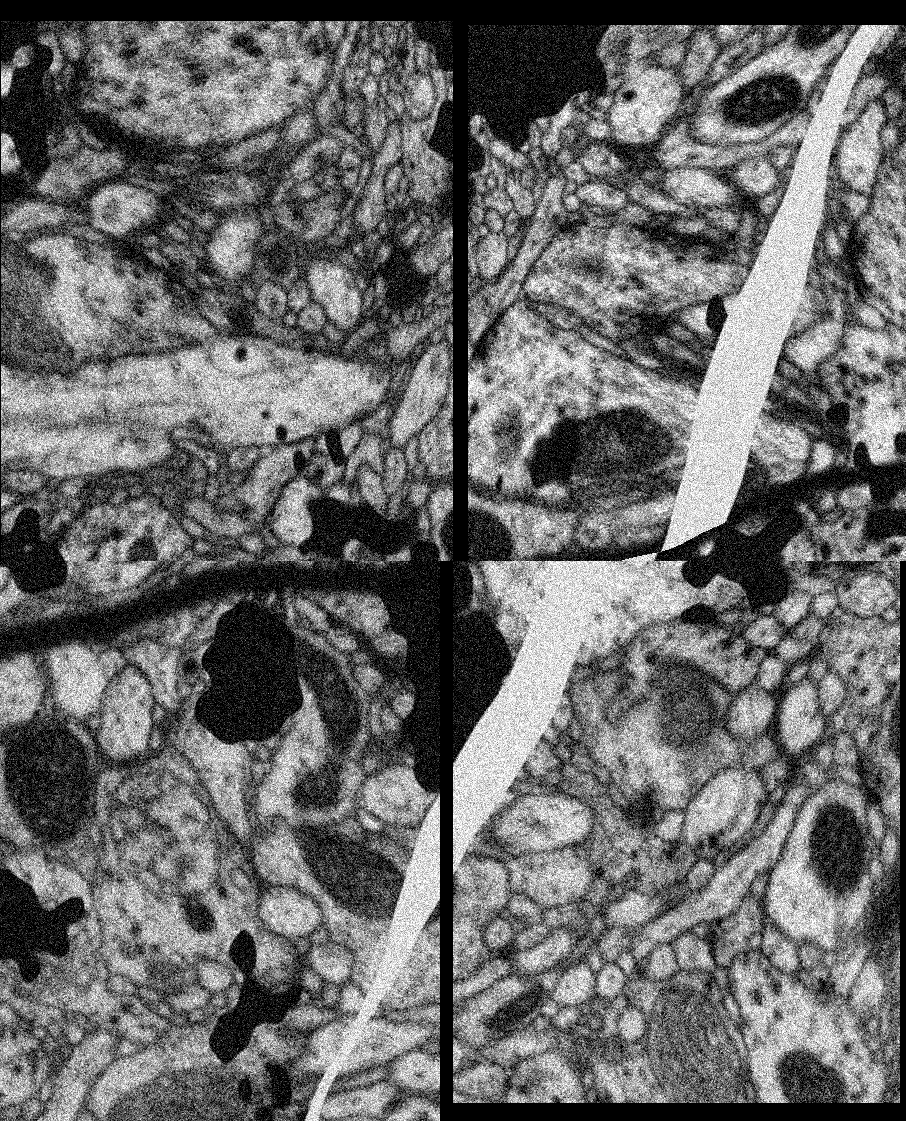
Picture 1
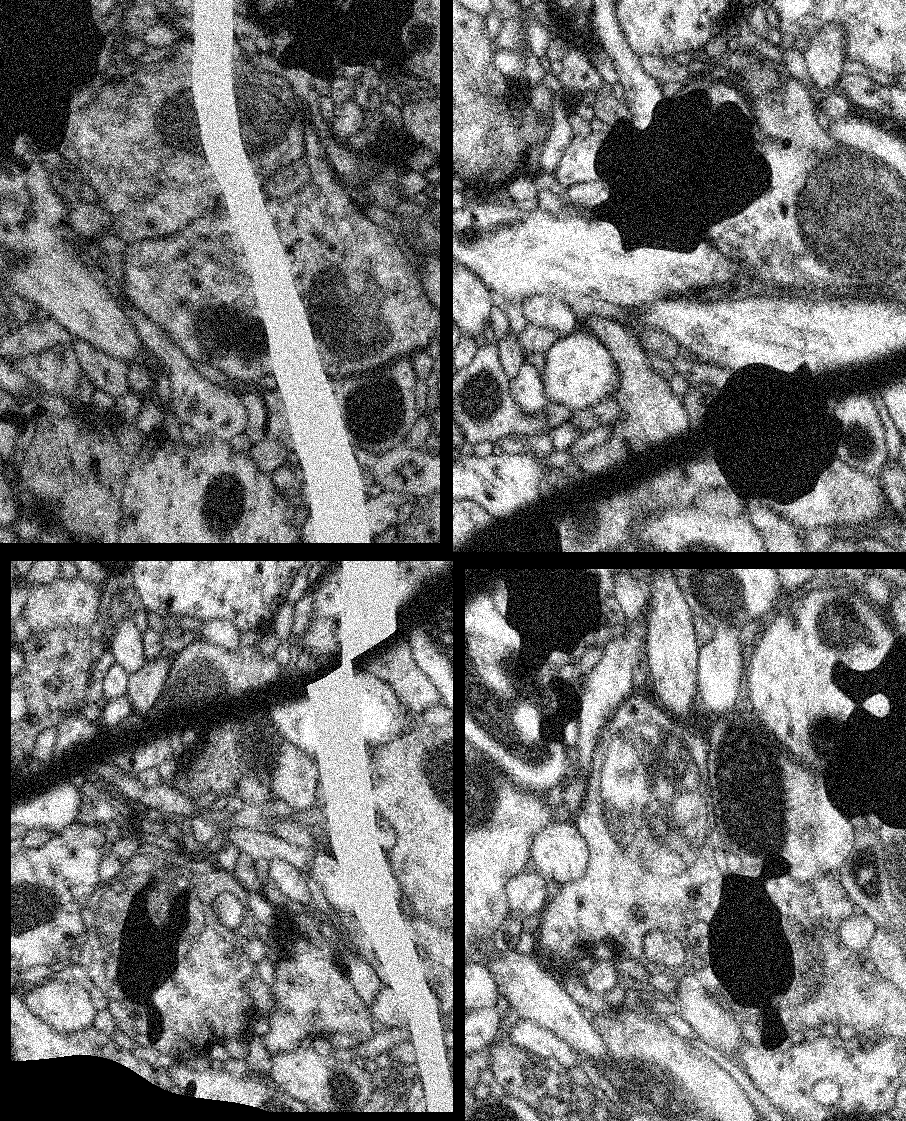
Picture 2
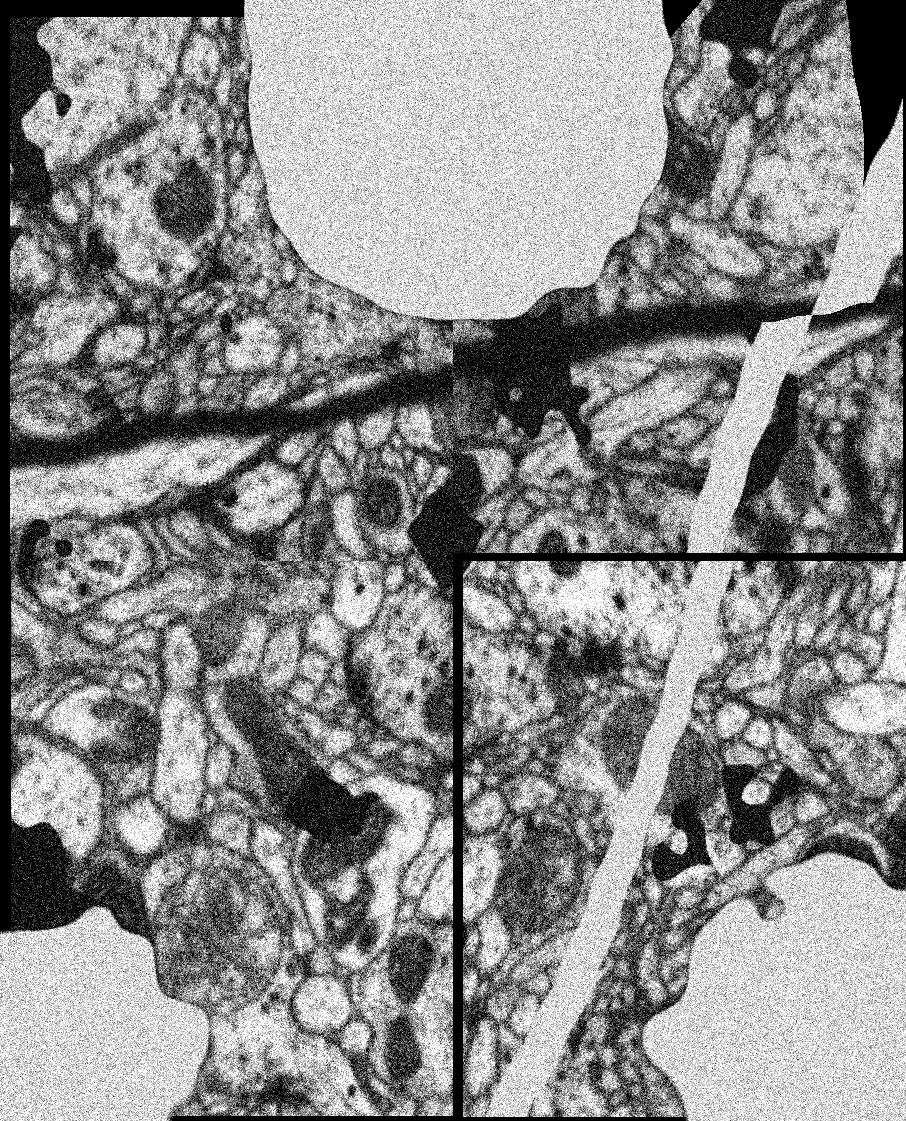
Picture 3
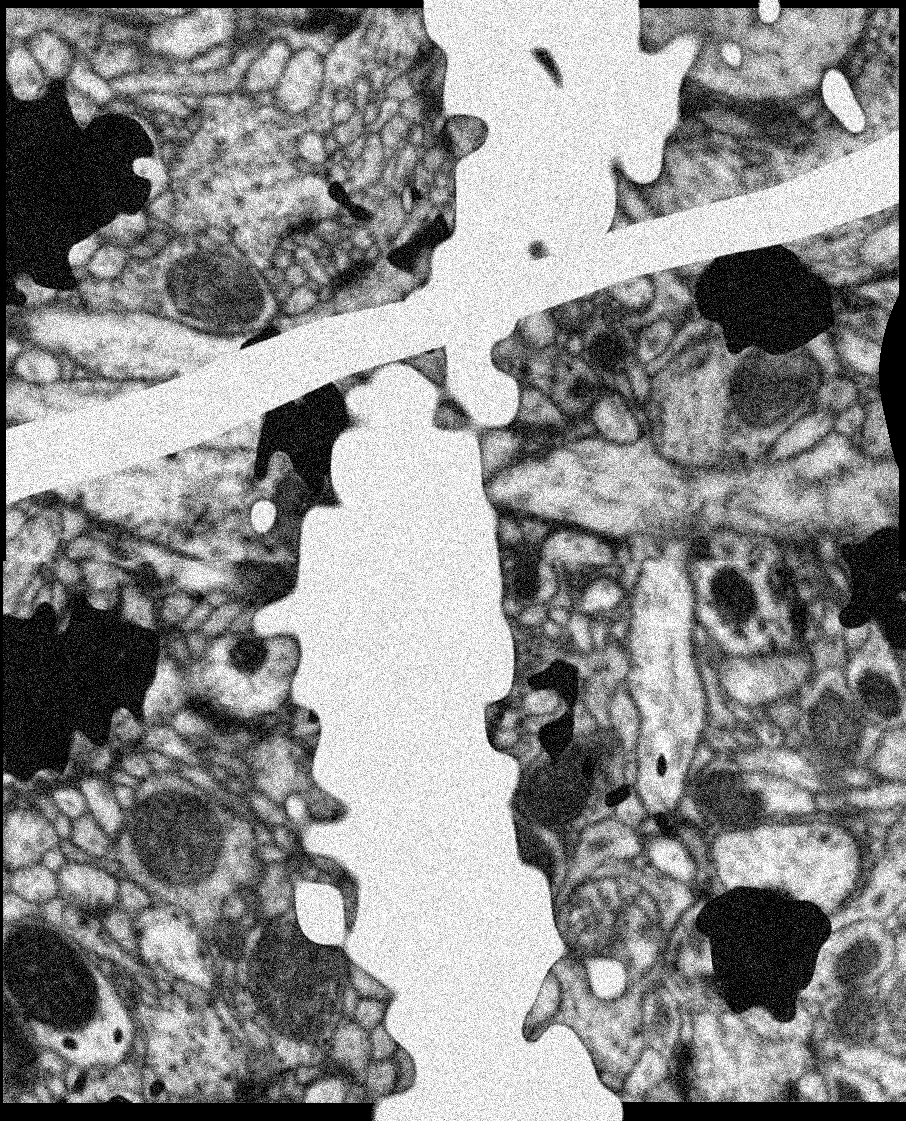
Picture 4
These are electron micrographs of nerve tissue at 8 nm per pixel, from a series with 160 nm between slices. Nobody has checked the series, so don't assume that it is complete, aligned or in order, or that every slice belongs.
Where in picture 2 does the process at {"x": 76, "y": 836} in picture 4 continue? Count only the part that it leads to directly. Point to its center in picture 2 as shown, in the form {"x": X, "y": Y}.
{"x": 145, "y": 686}

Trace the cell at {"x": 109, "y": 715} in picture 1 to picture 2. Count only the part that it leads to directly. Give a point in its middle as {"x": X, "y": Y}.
{"x": 670, "y": 653}

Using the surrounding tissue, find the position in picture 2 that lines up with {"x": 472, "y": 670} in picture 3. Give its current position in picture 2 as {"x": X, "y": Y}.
{"x": 404, "y": 586}

